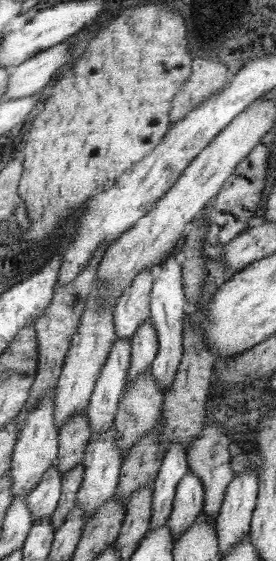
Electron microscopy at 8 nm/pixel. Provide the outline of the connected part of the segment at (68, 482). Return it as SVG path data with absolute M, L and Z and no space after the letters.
M82 463L62 475L62 497L58 508L51 515L50 520L54 529L59 529L65 523L67 514L76 506L77 492L83 483L84 467Z

